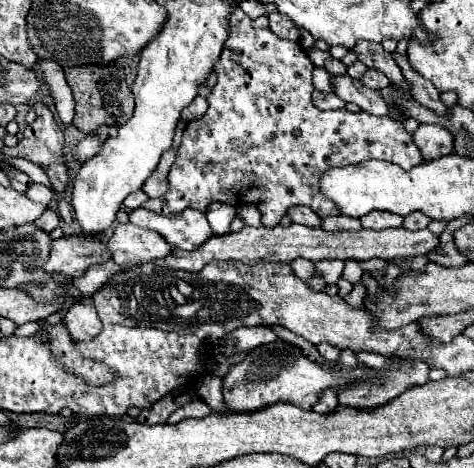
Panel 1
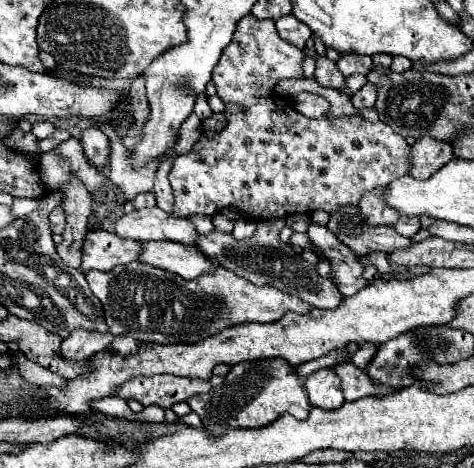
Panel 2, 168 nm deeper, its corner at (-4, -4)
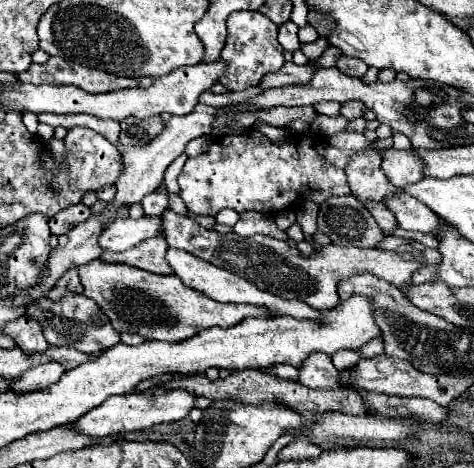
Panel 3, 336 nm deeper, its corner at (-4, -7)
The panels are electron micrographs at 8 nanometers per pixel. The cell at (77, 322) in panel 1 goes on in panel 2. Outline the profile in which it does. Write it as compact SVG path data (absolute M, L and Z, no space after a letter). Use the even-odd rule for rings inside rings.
M77 329L75 333L71 333L71 337L63 339L59 353L63 353L63 357L67 357L67 361L85 361L93 353L109 347L113 339L115 339L115 335L111 335L111 333L103 335L103 333L95 333L95 331L87 331L87 329Z

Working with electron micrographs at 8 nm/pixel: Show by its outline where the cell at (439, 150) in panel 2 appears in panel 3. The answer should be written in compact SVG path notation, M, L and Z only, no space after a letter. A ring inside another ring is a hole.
M389 148L383 154L383 172L397 188L405 188L407 184L415 184L425 178L425 160L417 156L413 150L395 150Z

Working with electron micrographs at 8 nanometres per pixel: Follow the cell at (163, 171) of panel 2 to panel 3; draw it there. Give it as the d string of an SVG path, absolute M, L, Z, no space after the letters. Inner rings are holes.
M171 208L163 212L163 226L167 230L167 244L175 246L179 250L191 252L197 258L211 262L227 272L235 272L237 276L243 276L245 280L251 280L259 290L271 292L285 300L303 300L315 310L331 310L337 306L337 282L355 274L355 272L373 272L373 276L383 278L395 286L409 284L411 274L423 266L439 264L443 260L441 252L437 248L425 248L419 258L405 260L399 252L379 250L379 248L357 248L357 246L335 246L329 244L321 252L313 252L311 256L301 256L297 248L287 246L287 242L255 234L249 238L243 238L235 232L219 234L215 230L201 228L193 218L185 218L175 214ZM363 250L363 252L357 252ZM363 254L363 256L361 256Z

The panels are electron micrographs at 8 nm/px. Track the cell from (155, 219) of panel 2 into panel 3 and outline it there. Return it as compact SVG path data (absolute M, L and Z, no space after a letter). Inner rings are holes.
M141 216L137 220L133 218L115 218L101 236L101 248L111 250L111 252L123 252L129 250L131 246L161 236L163 230L163 220L161 216Z

